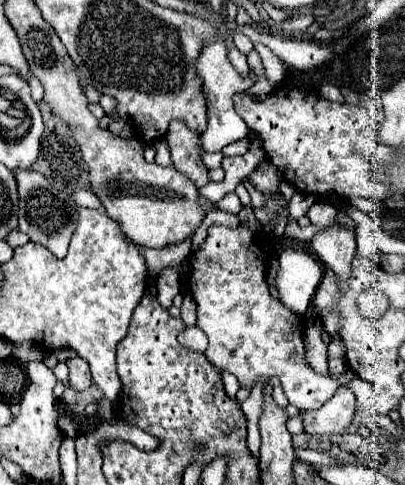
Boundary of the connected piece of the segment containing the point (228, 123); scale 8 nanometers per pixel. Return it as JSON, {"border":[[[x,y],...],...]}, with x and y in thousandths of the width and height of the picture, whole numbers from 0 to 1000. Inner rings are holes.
{"border":[[[533,76],[528,85],[509,89],[484,122],[484,151],[489,159],[504,167],[499,175],[499,188],[504,188],[504,204],[509,204],[509,241],[514,241],[514,262],[509,270],[499,274],[499,303],[504,311],[514,315],[528,315],[528,311],[548,311],[548,303],[588,291],[588,287],[602,287],[612,278],[612,262],[607,254],[583,237],[578,229],[578,208],[573,200],[588,192],[588,188],[607,188],[625,177],[637,159],[620,148],[612,167],[588,159],[588,146],[573,138],[573,130],[563,126],[563,97],[558,97],[558,85],[548,76]]]}

